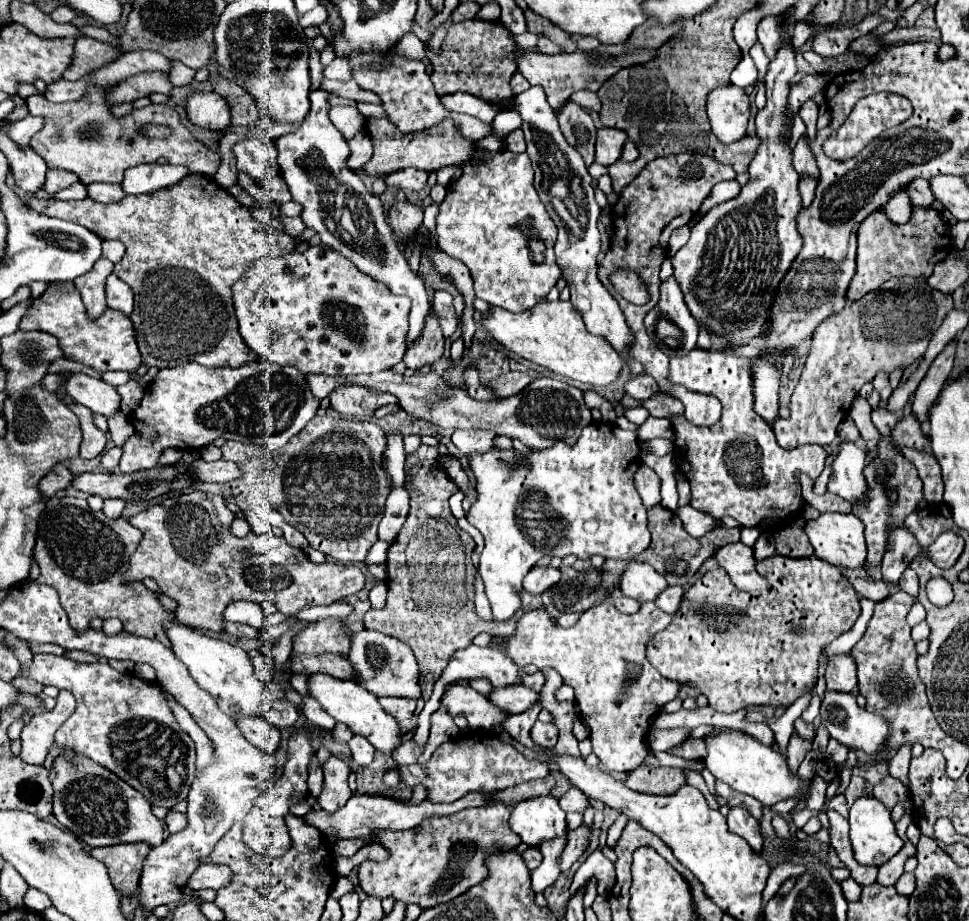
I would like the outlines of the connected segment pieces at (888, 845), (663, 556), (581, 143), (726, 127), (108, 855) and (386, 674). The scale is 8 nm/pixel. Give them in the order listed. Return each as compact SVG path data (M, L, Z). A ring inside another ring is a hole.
M864 796L854 802L854 806L850 808L848 822L850 822L850 844L854 850L854 858L862 866L882 866L904 846L902 838L896 834L890 810L884 808L884 804L872 796Z
M656 504L648 510L648 520L650 520L650 532L652 532L652 542L650 546L638 556L640 562L648 562L650 566L654 566L654 570L658 574L662 574L670 586L676 586L676 584L688 584L692 580L692 576L698 572L698 568L704 564L704 560L712 558L714 556L714 550L724 546L724 544L730 544L730 542L738 542L740 540L740 528L718 528L718 530L712 530L708 532L706 536L702 538L692 538L680 518L666 510L664 506Z
M568 102L562 106L558 122L566 142L584 158L584 164L590 166L594 162L594 142L596 142L596 128L592 124L590 114L578 104Z
M732 84L714 88L708 96L708 118L712 132L724 144L734 144L744 138L750 118L750 100L744 88Z
M116 844L104 848L92 848L88 854L108 868L108 876L120 896L136 896L142 864L150 852L146 844Z
M362 630L358 634L352 634L352 646L348 660L354 664L358 678L356 682L370 690L376 696L400 696L400 698L420 698L420 668L414 658L412 648L408 644L400 642L398 638L372 632L372 630Z

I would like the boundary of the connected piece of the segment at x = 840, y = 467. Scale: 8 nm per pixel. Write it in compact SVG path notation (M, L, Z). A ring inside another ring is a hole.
M842 442L840 452L832 464L832 476L828 482L828 492L848 500L850 504L858 504L864 500L864 492L868 492L868 484L864 480L866 452L858 448L854 442Z

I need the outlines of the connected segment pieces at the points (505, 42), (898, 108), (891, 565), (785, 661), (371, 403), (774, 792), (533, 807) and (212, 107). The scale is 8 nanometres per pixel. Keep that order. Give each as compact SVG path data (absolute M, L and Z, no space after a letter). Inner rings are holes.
M464 20L458 24L450 24L442 44L440 52L434 52L430 48L430 42L424 42L426 56L434 66L432 82L438 96L456 94L456 92L468 92L476 98L482 98L494 106L502 106L514 98L514 92L510 88L510 78L518 70L516 52L520 50L512 38L512 34L506 30L506 26L498 20Z
M872 94L868 98L862 98L852 108L846 122L826 138L826 142L822 144L822 150L832 160L850 160L860 150L864 150L868 146L868 142L872 142L880 132L902 124L910 114L912 114L912 104L904 96L898 96L898 94Z
M900 524L900 528L892 528L888 536L888 548L882 560L884 580L896 584L902 572L910 566L912 560L916 560L918 554L924 554L924 548L916 544L916 538L912 536L912 532L908 532L906 524Z
M776 554L772 558L776 558L770 560L776 580L768 580L770 584L762 592L710 592L708 578L704 576L698 592L694 592L694 586L684 592L682 606L674 614L674 622L648 642L648 662L668 680L676 680L680 684L692 682L718 712L736 712L740 708L760 704L790 706L814 686L822 648L848 632L860 616L860 596L836 566L820 560L818 556L786 560L786 556Z
M342 386L336 392L332 392L328 398L336 412L344 416L358 416L358 418L372 416L380 406L396 404L394 396L364 386Z
M720 732L716 736L706 738L708 756L706 756L706 768L714 774L716 780L726 782L734 790L754 796L764 806L774 806L780 800L796 798L798 802L806 802L810 794L812 780L802 780L798 774L790 772L786 756L782 756L778 750L764 746L756 738L742 734L742 732Z
M552 794L514 804L510 828L528 846L540 846L544 840L554 840L556 836L564 836L568 832L566 814Z
M194 92L186 104L188 120L194 126L224 132L230 128L230 108L216 92Z

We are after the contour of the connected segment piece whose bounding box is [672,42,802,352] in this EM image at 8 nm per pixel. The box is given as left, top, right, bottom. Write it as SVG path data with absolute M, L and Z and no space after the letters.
M786 42L778 52L776 58L768 66L766 74L766 96L768 104L756 116L756 134L762 138L758 154L750 164L750 180L742 186L742 192L718 206L714 206L704 218L696 222L692 228L692 236L686 246L682 246L672 256L674 278L682 288L686 306L690 314L704 324L720 340L720 352L730 352L732 346L748 346L754 338L762 338L772 332L770 322L770 306L774 304L776 288L784 278L784 272L790 270L792 260L802 250L802 236L796 230L796 216L802 208L796 170L792 168L792 150L788 140L782 136L782 130L788 122L786 118L786 104L790 94L790 84L796 76L796 60L794 60L794 46Z

